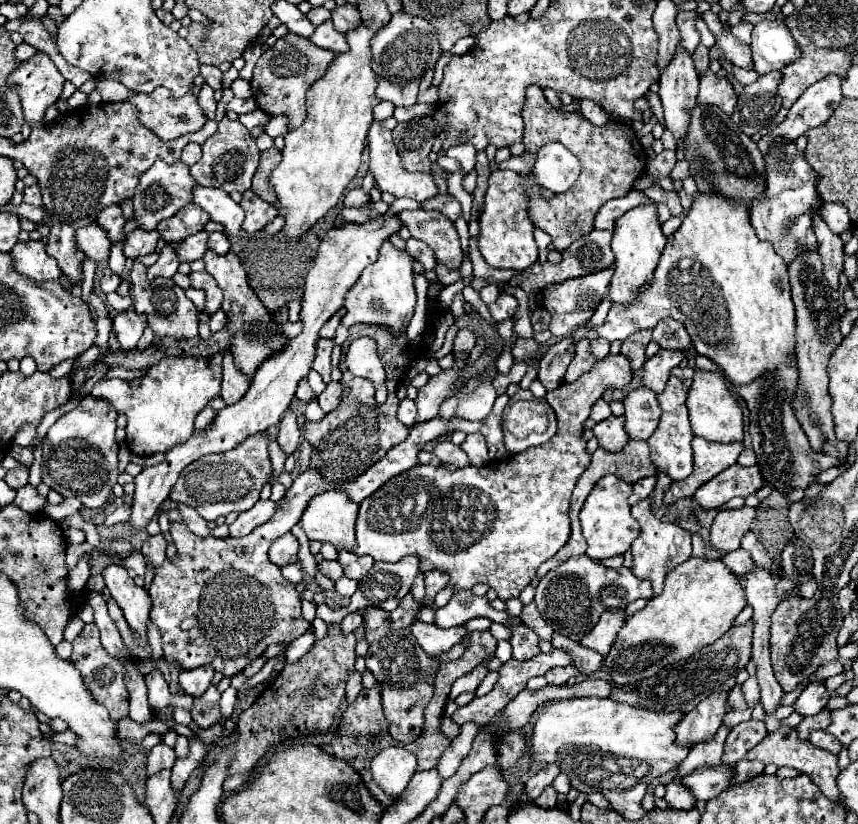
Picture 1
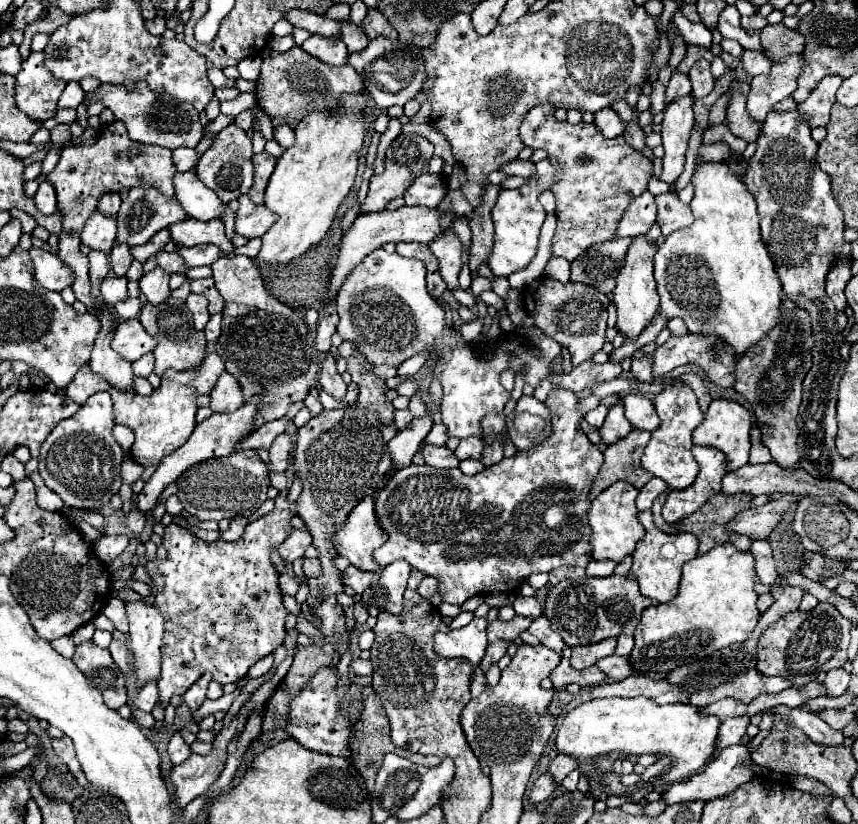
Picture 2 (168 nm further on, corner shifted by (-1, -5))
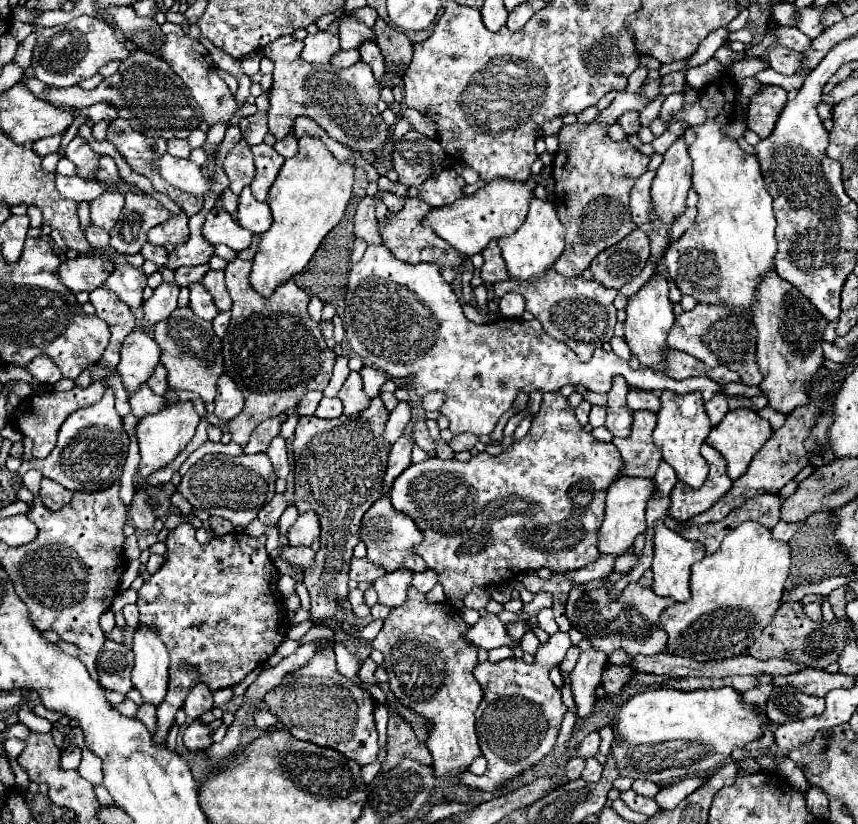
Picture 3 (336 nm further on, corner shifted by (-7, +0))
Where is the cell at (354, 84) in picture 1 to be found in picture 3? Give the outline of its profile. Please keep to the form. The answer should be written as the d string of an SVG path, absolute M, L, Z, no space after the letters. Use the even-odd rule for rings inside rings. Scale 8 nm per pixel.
M303 135L299 139L299 153L285 161L267 195L273 225L261 235L249 275L251 287L261 297L269 299L277 285L301 273L323 237L341 221L351 199L353 173L353 163L339 163L317 137Z

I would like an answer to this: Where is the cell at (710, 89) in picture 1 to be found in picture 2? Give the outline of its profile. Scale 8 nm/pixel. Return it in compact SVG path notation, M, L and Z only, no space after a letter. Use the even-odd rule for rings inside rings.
M735 80L729 86L729 102L727 102L727 120L729 120L729 130L743 138L745 142L755 142L759 138L759 130L761 124L751 120L747 110L745 110L745 102L747 102L747 92L749 86L747 84L737 84Z

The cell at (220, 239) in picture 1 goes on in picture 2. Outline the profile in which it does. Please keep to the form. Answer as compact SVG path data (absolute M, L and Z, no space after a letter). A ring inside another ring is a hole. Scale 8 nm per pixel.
M177 246L177 252L185 258L185 266L193 268L193 266L205 266L205 264L213 264L221 250L217 246L193 246L193 248L185 248L185 246Z

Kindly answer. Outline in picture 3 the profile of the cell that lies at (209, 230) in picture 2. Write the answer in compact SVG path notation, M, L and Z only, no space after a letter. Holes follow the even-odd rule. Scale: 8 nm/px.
M215 207L207 215L207 221L203 225L203 237L211 245L225 243L227 247L231 247L233 251L239 253L239 251L243 251L243 249L247 249L251 245L253 233L239 227L223 207Z

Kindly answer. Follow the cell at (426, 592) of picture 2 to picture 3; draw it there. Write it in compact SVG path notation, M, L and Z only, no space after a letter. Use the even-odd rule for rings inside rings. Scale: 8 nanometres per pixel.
M425 569L425 571L421 571L421 573L415 573L411 585L413 585L417 591L427 593L427 591L431 591L431 589L437 585L437 573L433 573L431 569Z

